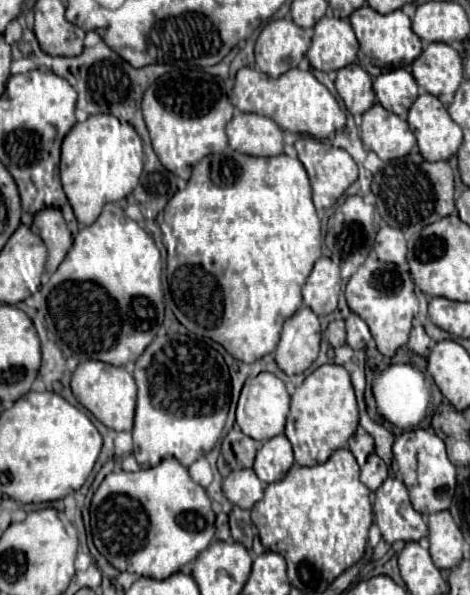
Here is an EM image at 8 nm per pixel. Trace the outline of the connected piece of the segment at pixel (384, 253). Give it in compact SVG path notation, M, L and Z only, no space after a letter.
M384 225L376 235L376 255L384 263L404 263L406 261L406 239L400 229Z

